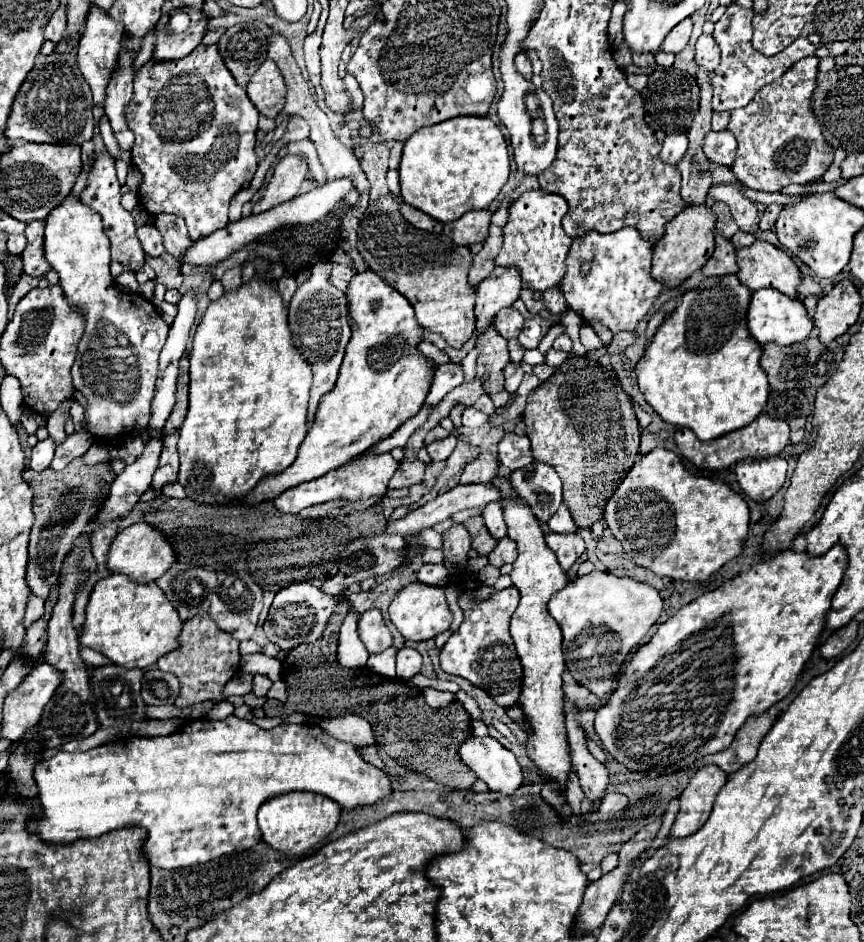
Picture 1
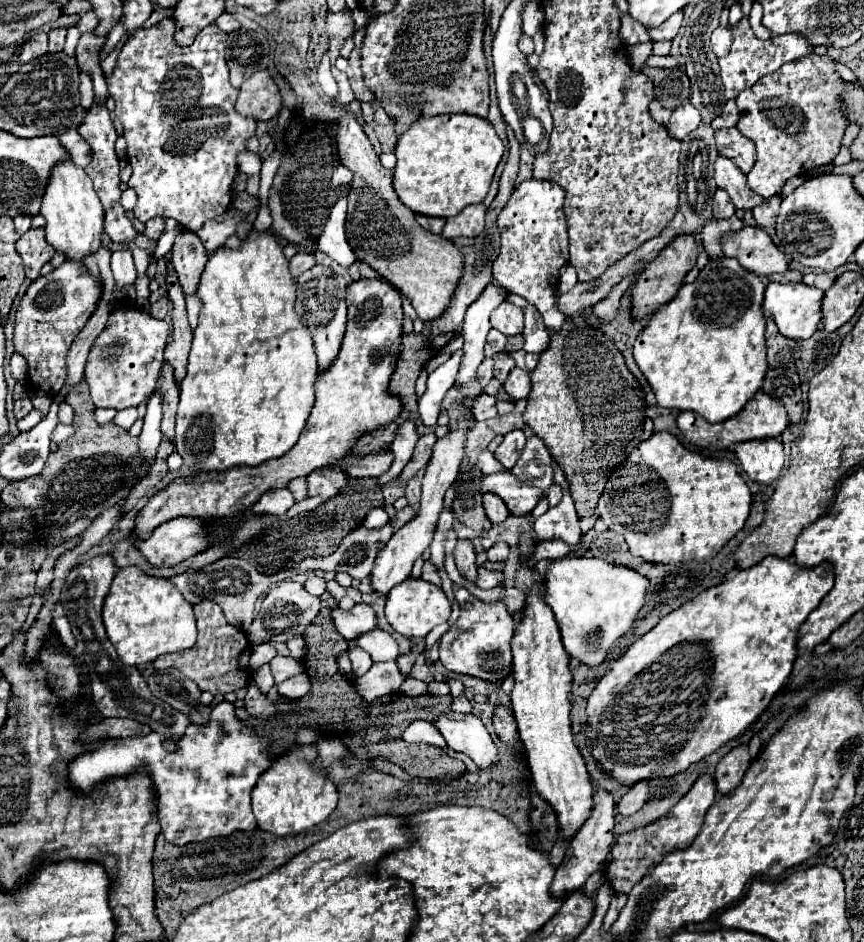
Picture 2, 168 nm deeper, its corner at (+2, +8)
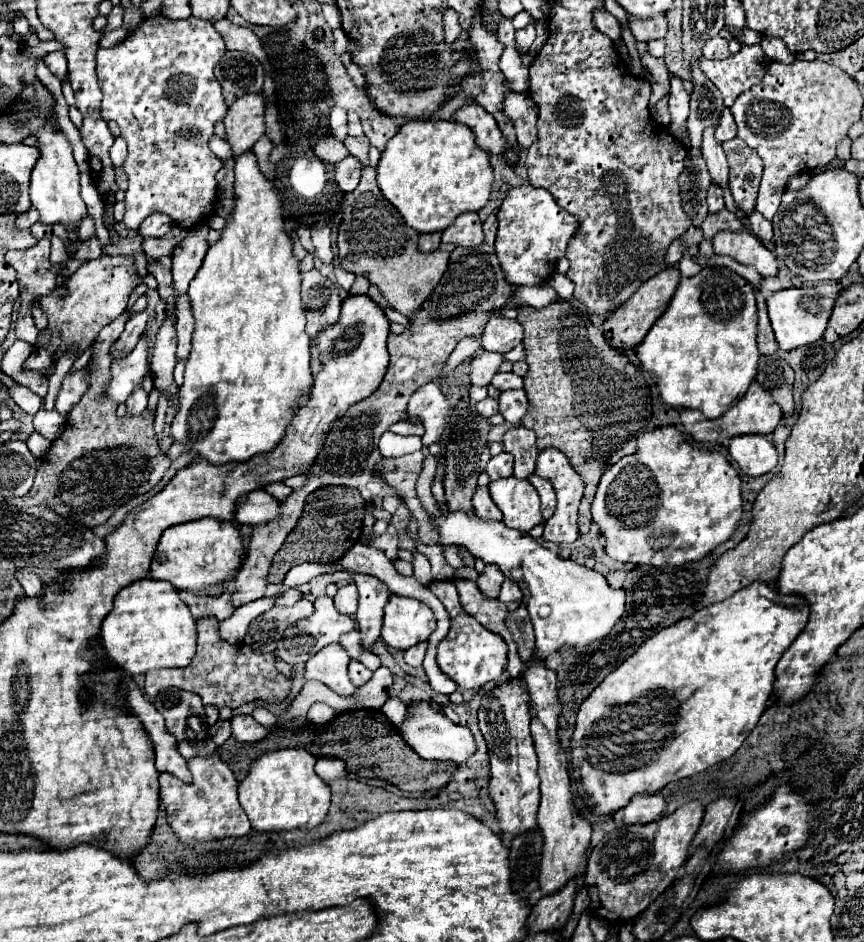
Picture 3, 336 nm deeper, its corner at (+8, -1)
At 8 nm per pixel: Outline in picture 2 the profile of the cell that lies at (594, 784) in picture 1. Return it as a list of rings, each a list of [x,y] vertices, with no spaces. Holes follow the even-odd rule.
[[[594,787],[594,807],[590,811],[590,817],[572,837],[564,859],[556,869],[556,875],[554,875],[554,881],[552,881],[552,887],[550,887],[554,897],[566,897],[566,895],[582,889],[586,879],[594,871],[602,871],[604,861],[608,859],[608,853],[610,853],[610,845],[614,841],[612,839],[612,827],[614,827],[614,799],[612,799],[612,793],[606,791],[604,787]]]

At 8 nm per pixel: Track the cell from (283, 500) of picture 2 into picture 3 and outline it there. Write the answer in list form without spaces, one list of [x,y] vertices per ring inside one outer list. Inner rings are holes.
[[[256,490],[238,500],[234,520],[238,524],[254,526],[254,524],[266,524],[268,520],[276,520],[278,514],[280,514],[280,502],[270,494],[266,494],[264,490]]]

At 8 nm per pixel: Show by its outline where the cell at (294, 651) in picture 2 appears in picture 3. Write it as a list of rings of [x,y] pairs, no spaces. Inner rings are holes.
[[[320,596],[316,602],[314,602],[314,612],[312,616],[304,618],[304,620],[298,620],[298,624],[292,624],[286,628],[282,640],[278,640],[278,646],[276,646],[276,652],[278,652],[278,658],[284,660],[284,662],[290,662],[290,664],[306,664],[310,656],[314,656],[318,650],[322,650],[324,646],[332,644],[332,642],[338,642],[342,634],[346,632],[352,632],[354,630],[354,622],[350,616],[344,616],[344,614],[338,614],[338,610],[334,608],[334,602],[330,596]]]

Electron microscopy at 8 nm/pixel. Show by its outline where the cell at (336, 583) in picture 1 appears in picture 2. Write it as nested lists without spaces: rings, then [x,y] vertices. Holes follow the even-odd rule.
[[[314,575],[314,577],[310,577],[310,579],[304,583],[304,587],[306,587],[306,591],[312,593],[312,595],[322,595],[322,593],[326,591],[326,581],[324,581],[322,577]]]

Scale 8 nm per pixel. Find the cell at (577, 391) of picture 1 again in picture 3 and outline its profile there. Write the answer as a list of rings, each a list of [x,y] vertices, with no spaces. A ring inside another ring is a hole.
[[[558,298],[540,310],[518,306],[518,322],[524,326],[522,346],[526,354],[524,360],[528,362],[524,392],[530,402],[522,426],[534,430],[538,450],[562,450],[586,482],[578,512],[580,534],[586,534],[592,526],[590,506],[598,480],[606,470],[606,458],[630,438],[644,432],[652,418],[650,382],[640,366],[610,348],[590,316],[568,300]]]

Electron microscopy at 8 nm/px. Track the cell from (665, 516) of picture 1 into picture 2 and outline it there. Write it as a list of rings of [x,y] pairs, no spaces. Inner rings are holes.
[[[652,433],[652,437],[642,441],[612,473],[604,493],[600,495],[596,511],[608,529],[626,537],[632,555],[650,563],[666,565],[692,561],[702,563],[706,559],[714,559],[718,551],[744,527],[750,513],[750,489],[732,461],[690,451],[670,433]]]

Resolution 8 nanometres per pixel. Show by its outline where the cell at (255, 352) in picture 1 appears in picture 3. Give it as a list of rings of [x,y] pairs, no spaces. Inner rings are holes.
[[[252,150],[244,152],[242,156],[236,158],[236,182],[234,182],[234,208],[230,218],[226,220],[224,230],[220,232],[220,238],[208,248],[206,258],[202,262],[200,272],[194,276],[190,290],[188,290],[188,298],[190,298],[190,308],[192,308],[192,316],[196,322],[194,328],[194,338],[192,338],[192,354],[186,362],[186,372],[184,372],[184,384],[180,390],[180,412],[176,414],[176,420],[172,422],[172,436],[174,440],[182,442],[194,456],[206,458],[212,464],[226,464],[226,462],[246,462],[256,454],[262,452],[270,452],[272,448],[278,446],[278,442],[282,440],[286,426],[292,422],[292,416],[296,412],[298,406],[302,406],[308,400],[308,392],[312,388],[312,374],[310,374],[310,340],[308,334],[304,330],[306,326],[306,312],[300,300],[300,260],[294,256],[292,252],[292,240],[288,238],[286,230],[284,230],[284,218],[282,218],[282,206],[284,200],[280,196],[280,190],[262,174],[262,170],[258,168],[256,156],[252,154]]]

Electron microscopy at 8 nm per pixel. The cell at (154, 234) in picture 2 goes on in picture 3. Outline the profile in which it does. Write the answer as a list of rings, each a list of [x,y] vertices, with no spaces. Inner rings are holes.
[[[154,212],[152,216],[148,216],[148,220],[144,220],[144,224],[140,224],[138,232],[146,238],[146,236],[152,236],[152,238],[158,238],[158,236],[164,236],[170,232],[172,228],[172,220],[170,216],[164,216],[160,212]]]

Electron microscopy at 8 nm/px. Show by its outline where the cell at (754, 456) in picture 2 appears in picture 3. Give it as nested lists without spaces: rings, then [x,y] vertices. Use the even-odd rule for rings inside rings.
[[[744,434],[732,438],[728,444],[730,456],[748,476],[762,476],[776,468],[778,454],[774,444],[764,434]]]

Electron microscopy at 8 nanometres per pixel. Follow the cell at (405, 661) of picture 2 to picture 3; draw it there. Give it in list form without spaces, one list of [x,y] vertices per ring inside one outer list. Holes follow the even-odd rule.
[[[390,696],[390,700],[382,706],[382,712],[388,716],[388,720],[394,724],[394,726],[400,726],[402,720],[404,720],[404,710],[406,710],[406,704],[398,698],[398,696]]]

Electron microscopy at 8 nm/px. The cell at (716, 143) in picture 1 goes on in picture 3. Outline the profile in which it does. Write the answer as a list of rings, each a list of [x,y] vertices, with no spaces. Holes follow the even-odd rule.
[[[740,138],[728,140],[722,146],[730,164],[728,184],[730,184],[734,202],[738,210],[744,212],[744,216],[750,216],[756,206],[756,192],[762,176],[762,160]]]

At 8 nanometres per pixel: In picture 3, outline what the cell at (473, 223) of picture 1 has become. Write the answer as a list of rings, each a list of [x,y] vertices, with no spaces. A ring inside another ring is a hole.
[[[476,212],[460,214],[456,218],[456,222],[442,232],[442,242],[446,242],[446,244],[452,242],[452,244],[464,246],[464,248],[474,248],[474,246],[482,244],[482,240],[484,240],[482,222]]]

